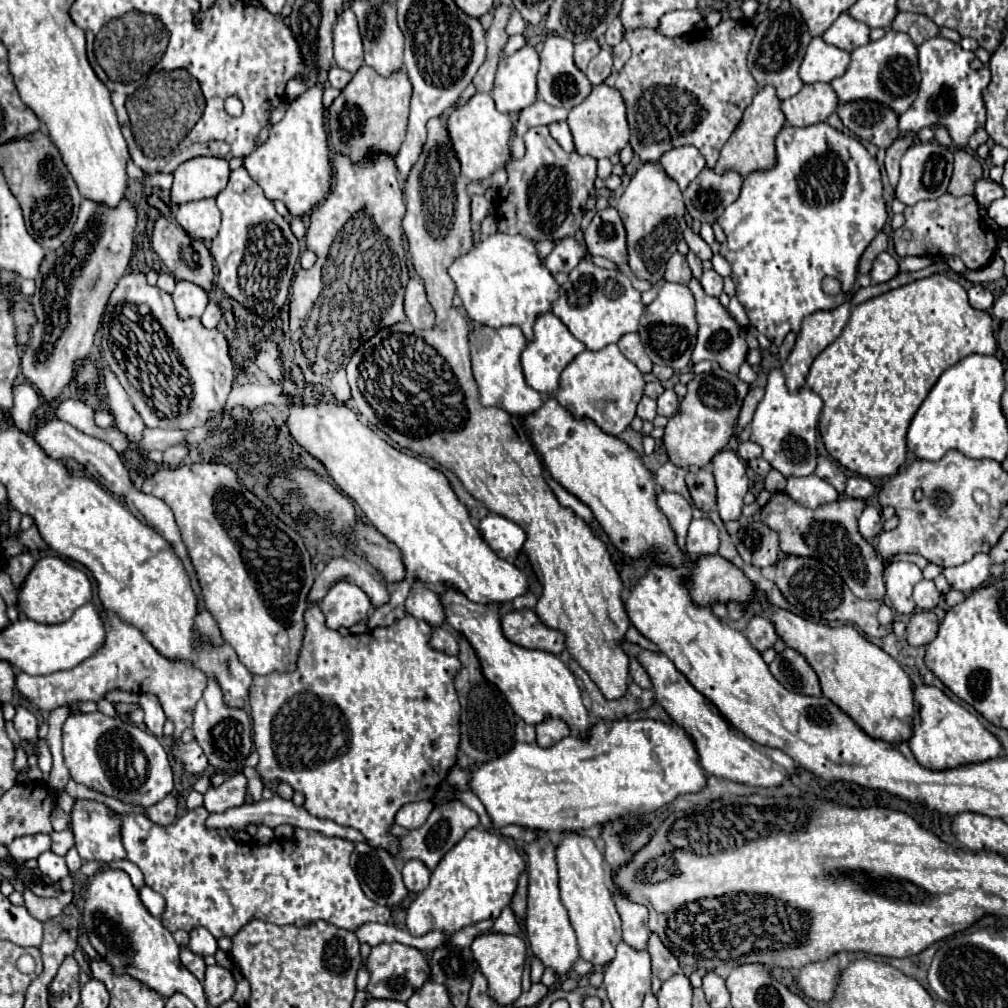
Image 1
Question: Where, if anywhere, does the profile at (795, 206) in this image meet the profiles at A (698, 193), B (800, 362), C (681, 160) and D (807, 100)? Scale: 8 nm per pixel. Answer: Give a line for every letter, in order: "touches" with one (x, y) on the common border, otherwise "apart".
A: touches (733, 200)
B: touches (824, 309)
C: apart
D: touches (806, 125)

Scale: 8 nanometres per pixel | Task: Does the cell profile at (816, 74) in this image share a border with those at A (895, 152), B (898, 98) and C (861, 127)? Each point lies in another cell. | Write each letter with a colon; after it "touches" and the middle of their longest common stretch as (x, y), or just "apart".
A: apart
B: touches (845, 70)
C: apart

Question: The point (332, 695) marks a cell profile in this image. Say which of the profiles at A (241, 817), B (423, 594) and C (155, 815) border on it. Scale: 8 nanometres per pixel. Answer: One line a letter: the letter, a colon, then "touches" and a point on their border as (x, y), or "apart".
A: touches (336, 823)
B: touches (420, 620)
C: apart

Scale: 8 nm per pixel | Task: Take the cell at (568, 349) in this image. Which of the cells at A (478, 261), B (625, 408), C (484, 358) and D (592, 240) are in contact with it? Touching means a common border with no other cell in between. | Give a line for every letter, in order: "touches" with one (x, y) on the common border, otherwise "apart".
A: touches (533, 323)
B: touches (563, 369)
C: touches (523, 373)
D: apart

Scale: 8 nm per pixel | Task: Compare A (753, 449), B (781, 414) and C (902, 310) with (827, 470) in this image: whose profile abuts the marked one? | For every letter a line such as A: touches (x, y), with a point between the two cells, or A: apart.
A: apart
B: touches (816, 463)
C: touches (840, 465)

